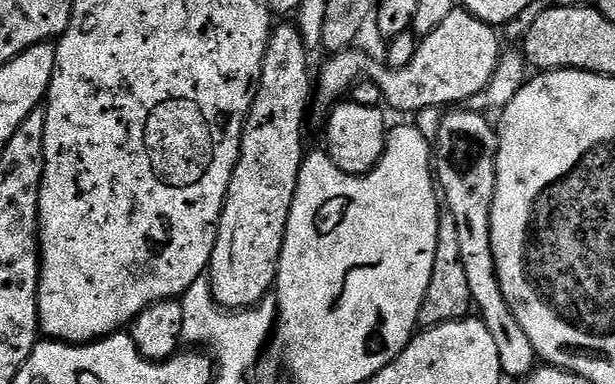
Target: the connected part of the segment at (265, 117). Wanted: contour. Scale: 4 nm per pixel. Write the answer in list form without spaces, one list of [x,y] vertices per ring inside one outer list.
[[[289,24],[278,28],[276,25],[269,33],[261,81],[249,117],[245,119],[241,153],[231,174],[231,186],[221,221],[217,223],[215,250],[207,269],[215,302],[230,310],[253,307],[270,295],[276,285],[277,263],[301,169],[301,127],[305,124],[309,100],[311,104],[310,53],[301,37],[301,29]]]

